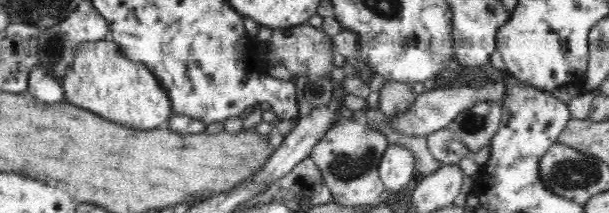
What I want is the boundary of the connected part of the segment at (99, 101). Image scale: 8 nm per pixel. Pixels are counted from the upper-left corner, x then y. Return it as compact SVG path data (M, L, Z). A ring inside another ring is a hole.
M108 38L78 46L61 84L69 104L91 110L127 128L151 130L162 127L173 115L171 98L159 79L142 62L128 59L120 46Z

